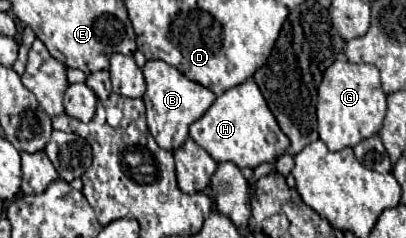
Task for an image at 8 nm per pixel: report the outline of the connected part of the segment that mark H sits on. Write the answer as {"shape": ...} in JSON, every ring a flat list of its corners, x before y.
{"shape":[[251,79,217,97,207,113,191,125,191,139,201,145,215,161,231,161,237,167,251,169,261,163,275,161,289,147,289,139,279,129,277,119,269,111,259,87]]}

